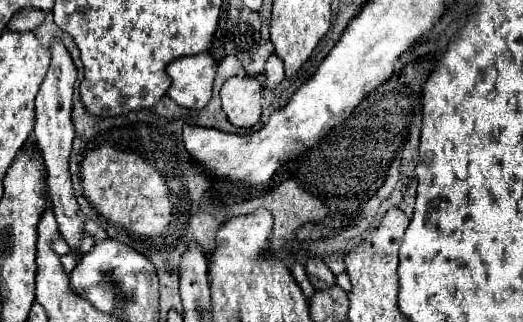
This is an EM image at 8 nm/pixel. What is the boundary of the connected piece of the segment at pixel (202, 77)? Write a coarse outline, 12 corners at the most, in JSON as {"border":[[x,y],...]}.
{"border":[[212,53],[180,57],[168,65],[168,95],[188,109],[212,97]]}

